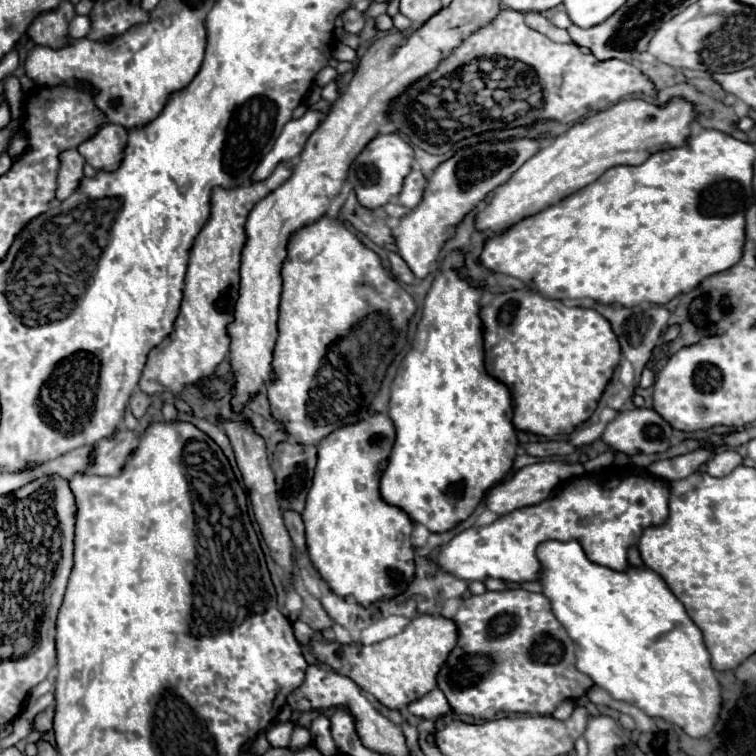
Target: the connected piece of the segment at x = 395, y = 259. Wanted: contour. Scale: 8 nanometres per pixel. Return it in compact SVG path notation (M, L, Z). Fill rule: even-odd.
M391 252L391 254L389 254L389 260L391 260L391 272L393 272L393 276L395 276L399 282L403 282L403 284L415 284L415 282L417 282L415 274L411 272L411 268L407 266L407 262L405 262L399 254Z

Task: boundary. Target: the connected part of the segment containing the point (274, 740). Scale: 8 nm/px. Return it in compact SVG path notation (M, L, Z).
M285 722L285 724L275 724L267 730L267 740L273 748L285 748L289 744L289 738L291 738L291 732L293 732L293 724L291 722Z

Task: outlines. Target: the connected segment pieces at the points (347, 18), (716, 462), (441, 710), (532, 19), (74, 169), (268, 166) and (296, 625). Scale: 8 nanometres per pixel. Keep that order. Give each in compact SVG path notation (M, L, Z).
M349 6L349 8L341 14L341 20L343 20L345 30L347 30L347 32L351 32L351 34L359 34L359 32L361 32L361 28L363 28L363 24L365 24L363 14L361 14L359 10L355 10L353 6Z
M725 450L725 452L719 452L715 454L709 462L707 462L707 472L711 476L727 476L729 472L733 472L739 464L743 462L743 458L735 452L735 450Z
M435 688L435 690L431 690L429 694L425 694L423 698L411 702L411 704L409 704L409 710L411 710L415 716L421 716L421 718L425 718L425 720L435 720L435 718L439 718L439 716L449 714L449 712L451 712L451 706L449 706L445 694L443 694L439 688Z
M525 14L525 24L541 34L545 34L547 38L555 40L555 42L571 42L571 38L567 36L567 30L561 30L557 26L551 24L549 18L545 18L543 14Z
M75 148L63 150L59 154L59 172L57 172L57 190L55 190L57 200L65 200L77 188L79 180L83 178L83 164L85 160Z
M307 110L303 118L299 120L291 120L285 124L281 136L277 138L273 150L259 162L255 174L253 174L253 182L257 180L267 180L273 170L279 166L279 164L285 164L285 162L293 162L299 152L303 150L303 144L307 140L307 136L319 126L319 120L323 116L319 112L313 112L313 110Z
M295 620L293 622L293 632L295 632L295 638L299 644L309 644L311 642L311 636L313 636L313 630L301 622L301 620Z

